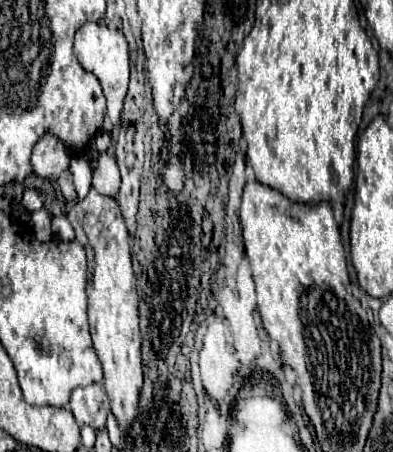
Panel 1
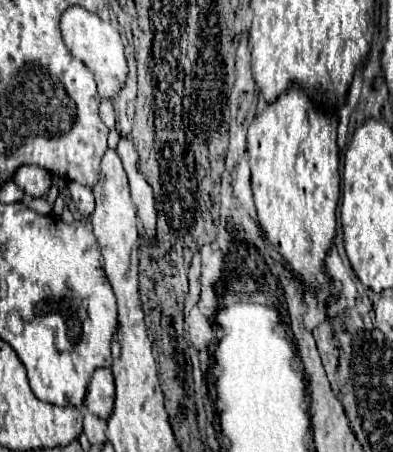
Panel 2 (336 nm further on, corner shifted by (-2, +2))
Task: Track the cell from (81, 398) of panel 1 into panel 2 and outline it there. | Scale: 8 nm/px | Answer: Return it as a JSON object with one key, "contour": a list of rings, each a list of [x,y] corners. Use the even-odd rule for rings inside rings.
{"contour":[[[98,368],[92,374],[88,392],[84,398],[84,408],[98,418],[106,420],[114,408],[114,378],[110,368]]]}

